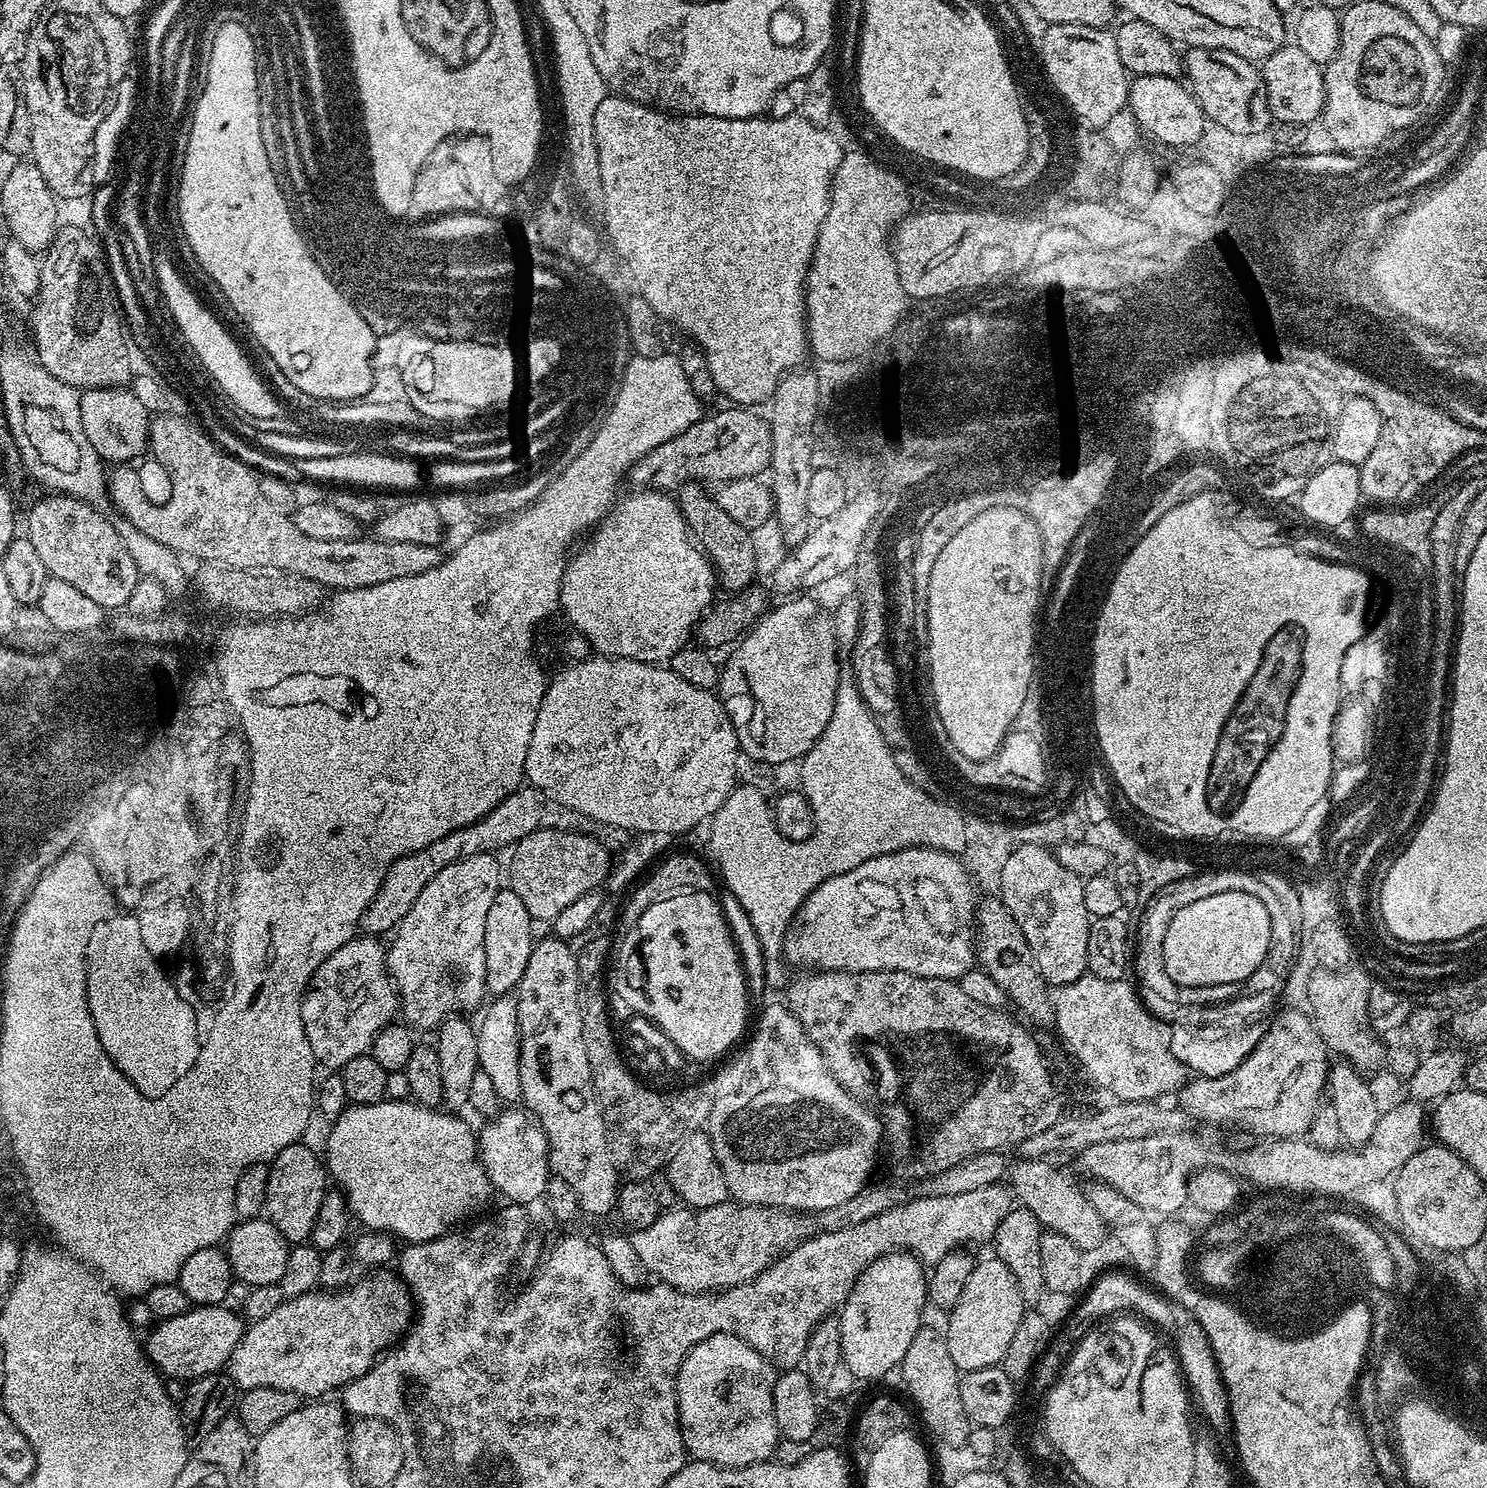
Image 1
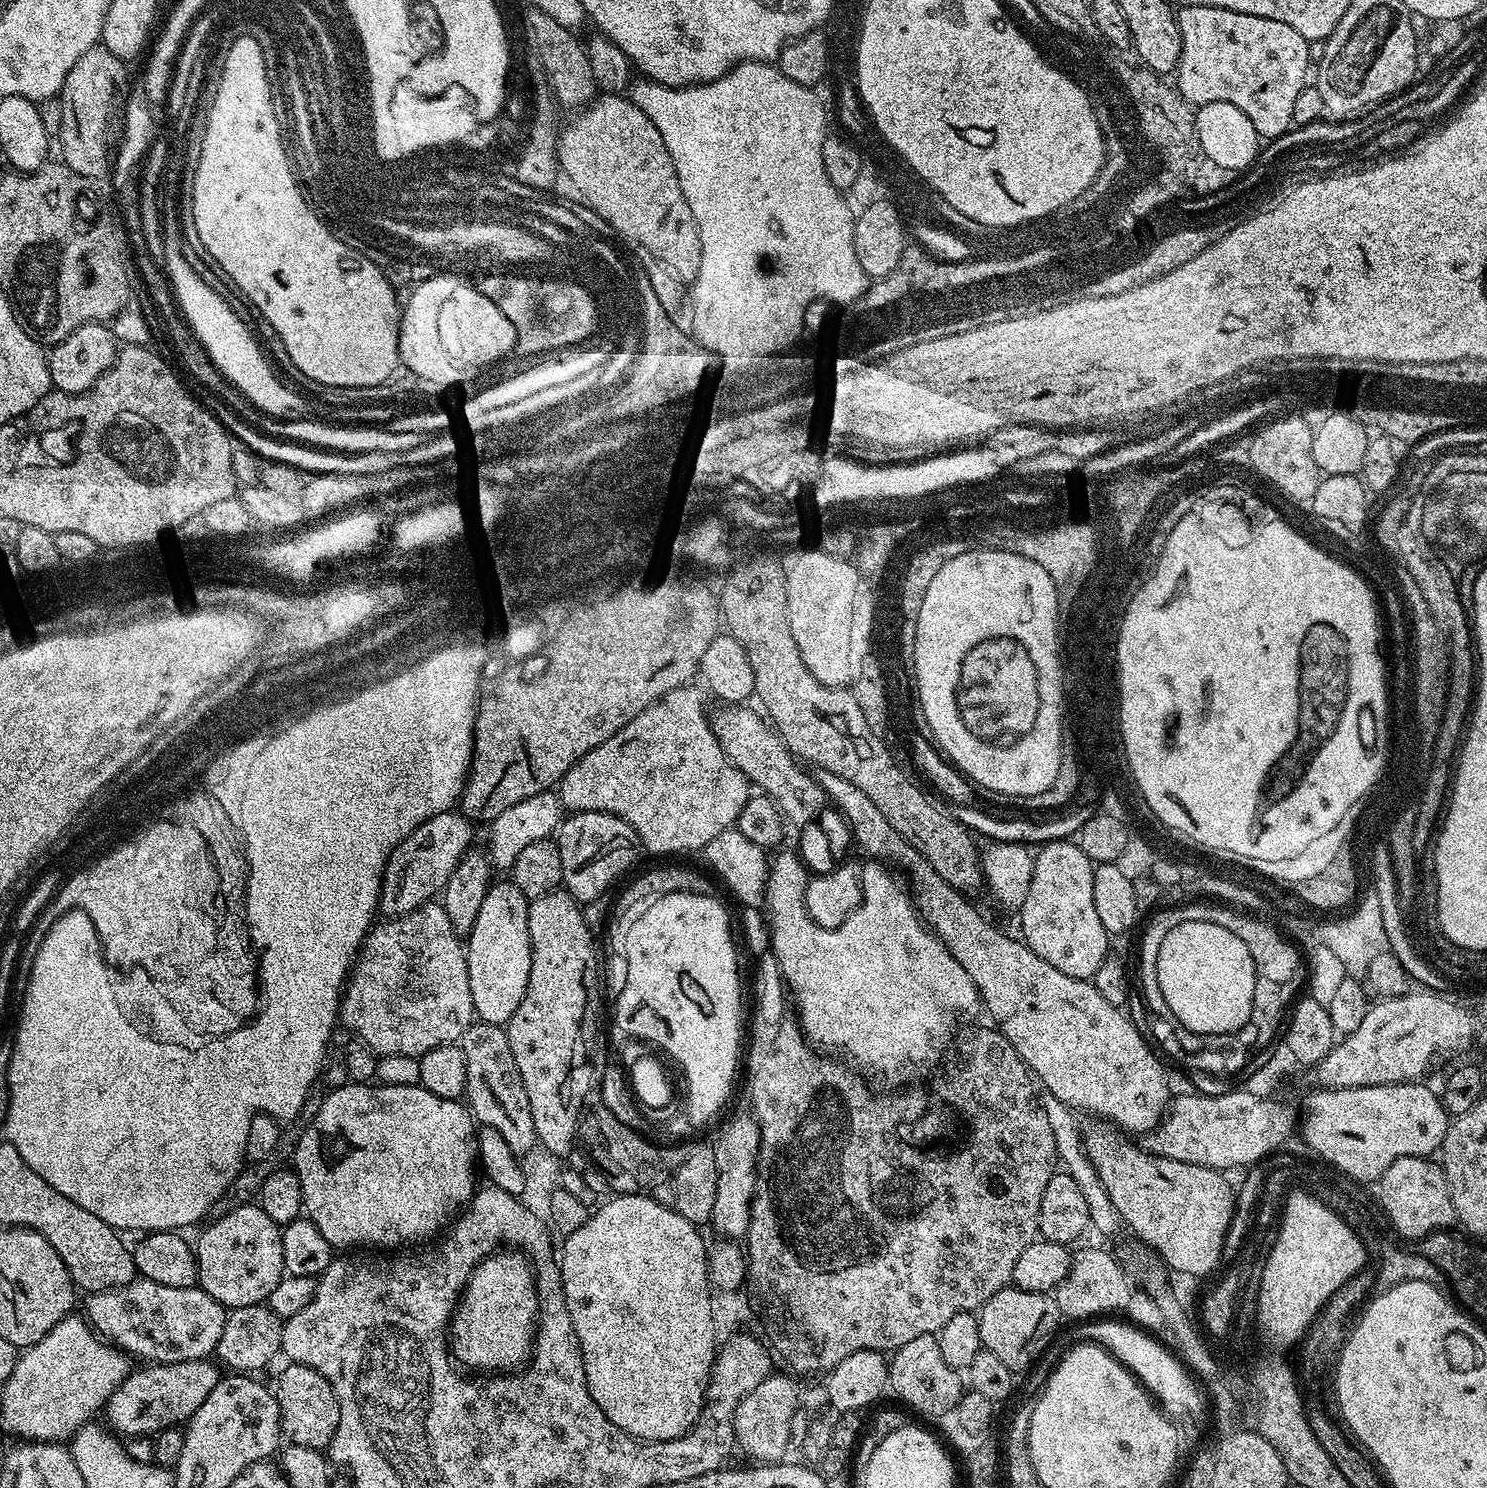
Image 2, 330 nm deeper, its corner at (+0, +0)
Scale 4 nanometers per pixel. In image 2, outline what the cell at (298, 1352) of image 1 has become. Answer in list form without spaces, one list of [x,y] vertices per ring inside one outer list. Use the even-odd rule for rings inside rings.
[[[208,1358],[141,1368],[144,1369],[141,1372],[133,1371],[122,1382],[122,1386],[112,1391],[106,1405],[107,1423],[111,1431],[124,1438],[153,1437],[161,1428],[183,1425],[196,1413],[198,1406],[202,1406],[202,1402],[210,1398],[210,1390],[214,1390],[214,1386],[218,1386],[222,1379],[221,1369]]]

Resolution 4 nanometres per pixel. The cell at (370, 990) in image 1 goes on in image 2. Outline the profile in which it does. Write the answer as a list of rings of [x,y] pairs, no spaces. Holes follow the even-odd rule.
[[[425,903],[413,912],[406,913],[404,916],[385,919],[382,923],[385,924],[377,923],[369,931],[368,935],[364,937],[363,945],[358,953],[359,959],[355,961],[354,967],[351,969],[342,989],[338,1009],[338,1016],[342,1024],[345,1024],[353,1032],[351,1035],[355,1039],[360,1040],[365,1046],[372,1049],[376,1056],[380,1058],[383,1058],[383,1056],[412,1056],[412,1058],[419,1058],[424,1052],[434,1050],[434,1046],[457,1043],[460,1035],[473,1024],[474,1013],[472,1011],[472,999],[470,998],[470,978],[468,977],[466,948],[462,943],[461,937],[456,935],[454,926],[450,926],[450,918],[446,916],[443,903]]]

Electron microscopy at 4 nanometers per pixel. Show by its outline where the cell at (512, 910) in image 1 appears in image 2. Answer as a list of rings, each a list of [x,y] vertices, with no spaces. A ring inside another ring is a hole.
[[[511,882],[493,883],[486,898],[482,898],[478,918],[474,918],[474,926],[466,937],[470,998],[477,1021],[507,1025],[508,1019],[518,1010],[518,1002],[522,1002],[522,994],[526,994],[532,957],[529,903],[528,897]]]

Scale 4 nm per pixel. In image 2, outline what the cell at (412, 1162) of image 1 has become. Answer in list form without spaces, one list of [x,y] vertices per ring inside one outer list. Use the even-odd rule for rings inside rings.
[[[349,1082],[342,1088],[331,1089],[327,1093],[329,1096],[321,1102],[320,1109],[313,1114],[312,1121],[305,1126],[304,1133],[301,1134],[300,1141],[296,1144],[294,1170],[298,1174],[298,1182],[302,1186],[303,1211],[306,1213],[307,1219],[312,1220],[314,1226],[318,1226],[318,1230],[322,1230],[322,1238],[326,1238],[326,1242],[330,1242],[333,1249],[336,1250],[396,1250],[399,1249],[396,1248],[399,1244],[412,1244],[415,1240],[428,1240],[440,1227],[443,1229],[467,1205],[477,1187],[476,1138],[478,1128],[474,1123],[471,1111],[460,1100],[438,1098],[434,1094],[430,1094],[430,1090],[420,1087],[416,1082],[412,1082],[412,1084],[384,1084],[381,1088],[371,1088],[372,1086],[368,1082]]]

